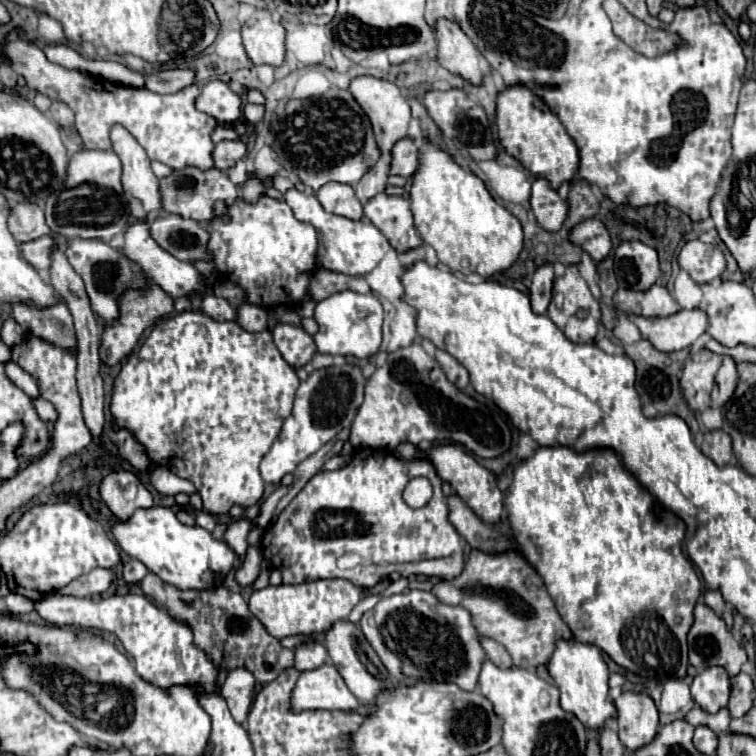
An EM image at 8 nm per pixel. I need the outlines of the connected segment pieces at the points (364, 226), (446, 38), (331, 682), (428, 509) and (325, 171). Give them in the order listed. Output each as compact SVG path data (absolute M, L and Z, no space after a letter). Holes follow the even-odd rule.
M295 188L287 190L285 202L293 208L297 220L309 222L319 232L319 248L317 248L317 266L319 268L349 274L349 276L365 276L391 250L385 234L381 234L381 230L377 230L377 226L373 226L369 220L353 222L349 218L329 214L323 210L323 206L319 204L319 200L315 196L305 196Z
M445 18L437 20L437 52L439 64L449 72L461 76L473 86L479 86L483 82L481 58L477 54L477 48L459 28L459 24Z
M329 662L317 670L301 672L291 700L293 710L357 710L361 702L345 686L337 668Z
M359 448L353 452L351 464L345 464L333 472L315 474L305 488L291 500L291 504L279 514L277 522L265 530L261 538L263 556L273 562L283 574L283 584L301 584L323 578L345 578L359 588L371 588L391 572L399 572L405 578L411 574L439 576L441 580L453 580L463 570L463 544L461 536L449 522L447 500L441 490L441 480L435 468L425 458L401 460L393 452L377 448ZM425 476L433 486L433 498L423 508L409 508L401 496L407 482Z
M329 88L319 98L289 100L277 118L277 124L271 124L271 132L277 152L281 146L281 164L313 190L331 180L353 186L379 158L369 118L349 90Z

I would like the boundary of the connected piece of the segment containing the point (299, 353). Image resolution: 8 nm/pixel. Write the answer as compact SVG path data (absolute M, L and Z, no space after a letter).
M275 324L273 330L273 342L283 354L283 358L297 370L313 360L313 354L317 352L313 336L307 334L301 326L293 324Z

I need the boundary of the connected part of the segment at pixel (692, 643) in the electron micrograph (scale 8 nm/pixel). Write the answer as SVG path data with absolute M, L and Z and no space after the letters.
M697 602L693 616L695 616L695 624L691 626L691 632L689 632L689 662L697 670L705 670L707 666L721 666L727 670L731 678L737 676L741 672L741 666L747 662L747 652L743 644L733 638L725 620L717 616L711 608L707 608L703 602Z

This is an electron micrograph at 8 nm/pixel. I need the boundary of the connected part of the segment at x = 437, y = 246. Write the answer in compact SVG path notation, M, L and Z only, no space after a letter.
M423 140L419 150L419 168L411 186L411 212L421 240L429 244L441 264L453 272L477 272L489 278L513 266L523 248L523 230L519 220L505 210L473 172L457 166L451 156L431 142Z

